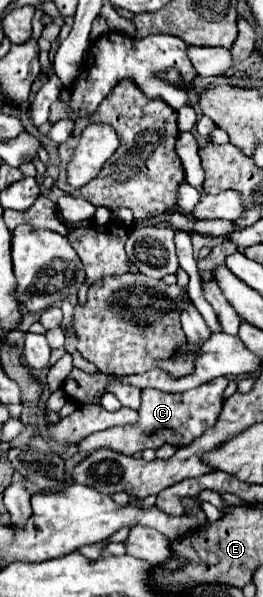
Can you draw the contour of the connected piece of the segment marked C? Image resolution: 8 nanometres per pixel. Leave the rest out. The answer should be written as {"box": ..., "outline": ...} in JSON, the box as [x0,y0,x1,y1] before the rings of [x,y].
{"box":[77,377,227,455],"outline":[[[217,377],[197,389],[185,391],[185,393],[165,393],[159,389],[143,389],[141,393],[141,407],[139,407],[139,421],[135,425],[123,425],[105,429],[101,433],[87,435],[77,443],[77,451],[91,453],[101,447],[111,447],[123,455],[131,455],[143,449],[157,449],[165,443],[171,443],[175,447],[189,445],[193,439],[197,439],[203,431],[215,425],[221,407],[223,407],[223,391],[227,387],[225,377]]]}

